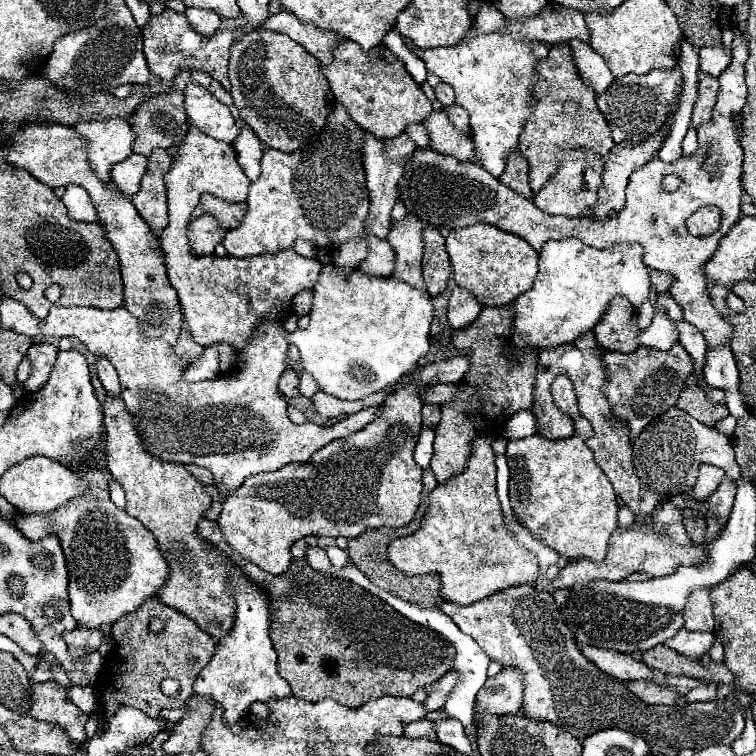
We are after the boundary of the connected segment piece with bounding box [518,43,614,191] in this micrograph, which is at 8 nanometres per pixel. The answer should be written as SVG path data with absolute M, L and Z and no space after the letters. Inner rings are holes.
M556 43L550 47L548 59L540 63L540 75L544 81L534 89L534 115L524 125L524 131L518 139L518 149L530 165L532 191L540 191L552 173L556 173L556 153L562 147L582 147L586 151L600 153L602 157L606 157L614 147L612 131L596 105L596 93L576 69L570 43Z

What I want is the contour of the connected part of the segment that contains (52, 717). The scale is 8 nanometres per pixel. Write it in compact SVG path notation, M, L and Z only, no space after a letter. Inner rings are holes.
M34 683L30 699L30 715L40 721L52 721L66 729L72 741L86 741L86 721L88 715L82 713L68 697L68 689L60 683ZM82 715L82 717L80 717Z

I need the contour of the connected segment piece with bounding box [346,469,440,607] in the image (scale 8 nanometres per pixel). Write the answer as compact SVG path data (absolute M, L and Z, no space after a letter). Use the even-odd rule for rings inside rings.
M430 469L424 471L424 485L426 485L426 493L422 495L422 503L420 503L420 507L418 507L418 511L416 511L416 517L414 517L406 527L400 527L400 529L390 529L390 527L368 529L368 531L364 531L362 535L358 535L356 539L350 539L346 551L348 551L350 559L352 559L352 563L354 563L374 585L378 585L380 589L390 591L390 593L396 593L398 597L404 597L406 601L416 603L416 605L420 605L420 607L432 607L432 605L436 605L436 601L440 601L440 595L438 595L440 579L438 579L436 575L418 575L418 577L414 575L414 577L410 577L410 575L406 575L406 573L398 573L398 569L388 561L388 555L386 555L386 549L388 549L388 545L390 545L392 539L404 537L404 535L412 535L414 531L418 531L420 521L422 521L422 517L424 517L424 513L426 513L426 509L428 509L428 501L426 501L426 499L428 499L428 495L432 493L432 489L438 485L438 481L436 481L436 477L434 477L434 473L432 473Z

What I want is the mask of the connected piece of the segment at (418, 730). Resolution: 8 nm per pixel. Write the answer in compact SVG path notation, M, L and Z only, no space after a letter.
M424 719L424 721L416 721L412 725L408 725L404 729L404 735L406 737L428 737L428 739L436 739L436 733L430 733L430 721Z

